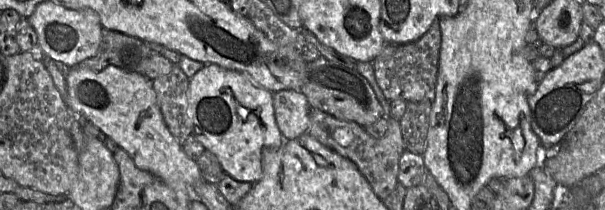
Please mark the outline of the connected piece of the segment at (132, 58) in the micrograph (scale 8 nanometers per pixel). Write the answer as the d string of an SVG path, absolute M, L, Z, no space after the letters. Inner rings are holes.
M102 27L97 54L77 67L99 72L113 65L128 72L140 73L140 65L145 59L143 45L144 41L136 37Z

